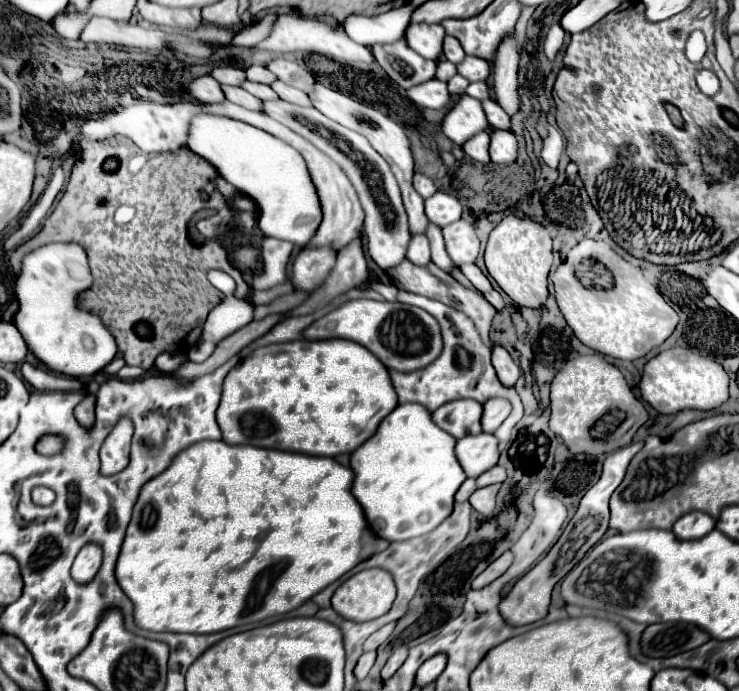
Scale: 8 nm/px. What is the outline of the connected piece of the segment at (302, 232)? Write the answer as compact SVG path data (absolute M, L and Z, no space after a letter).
M199 115L191 123L187 147L209 161L239 193L255 201L259 229L265 237L291 241L299 247L309 243L321 223L321 205L317 203L317 191L313 191L305 159L291 145L249 123L219 115Z

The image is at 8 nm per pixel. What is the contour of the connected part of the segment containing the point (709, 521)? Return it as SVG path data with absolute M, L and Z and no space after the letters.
M703 511L685 513L671 527L673 535L679 539L699 539L701 535L707 535L713 529L715 529L715 519Z

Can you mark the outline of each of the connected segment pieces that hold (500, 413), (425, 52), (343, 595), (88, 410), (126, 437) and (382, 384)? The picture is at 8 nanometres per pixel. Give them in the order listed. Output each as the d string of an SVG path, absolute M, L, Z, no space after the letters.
M489 399L483 405L483 417L481 417L481 427L485 433L495 433L495 429L507 419L511 413L511 405L505 399Z
M413 23L407 29L407 39L409 45L423 55L425 59L433 59L437 61L441 57L441 43L445 37L445 29L435 23L435 25L427 25L427 23Z
M365 569L341 583L331 599L331 605L345 619L371 621L385 615L393 601L393 577L385 569Z
M91 383L89 387L87 387L87 397L75 407L75 419L79 421L79 425L81 427L93 427L93 423L95 423L95 405L93 405L93 395L95 395L95 391L97 391L97 385L95 383Z
M121 419L121 423L111 431L101 447L101 473L114 475L122 471L129 463L129 443L131 443L133 427L129 419Z
M299 339L259 347L227 373L221 405L217 409L217 423L223 441L229 445L243 445L245 441L255 447L335 457L339 453L353 453L355 447L365 443L377 431L379 423L395 407L397 393L393 391L387 367L379 359L373 359L373 355L359 343L345 339Z

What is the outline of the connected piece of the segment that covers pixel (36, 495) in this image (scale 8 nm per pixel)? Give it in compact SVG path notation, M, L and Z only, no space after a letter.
M35 487L33 489L33 501L37 505L51 505L55 501L55 491L49 487Z

